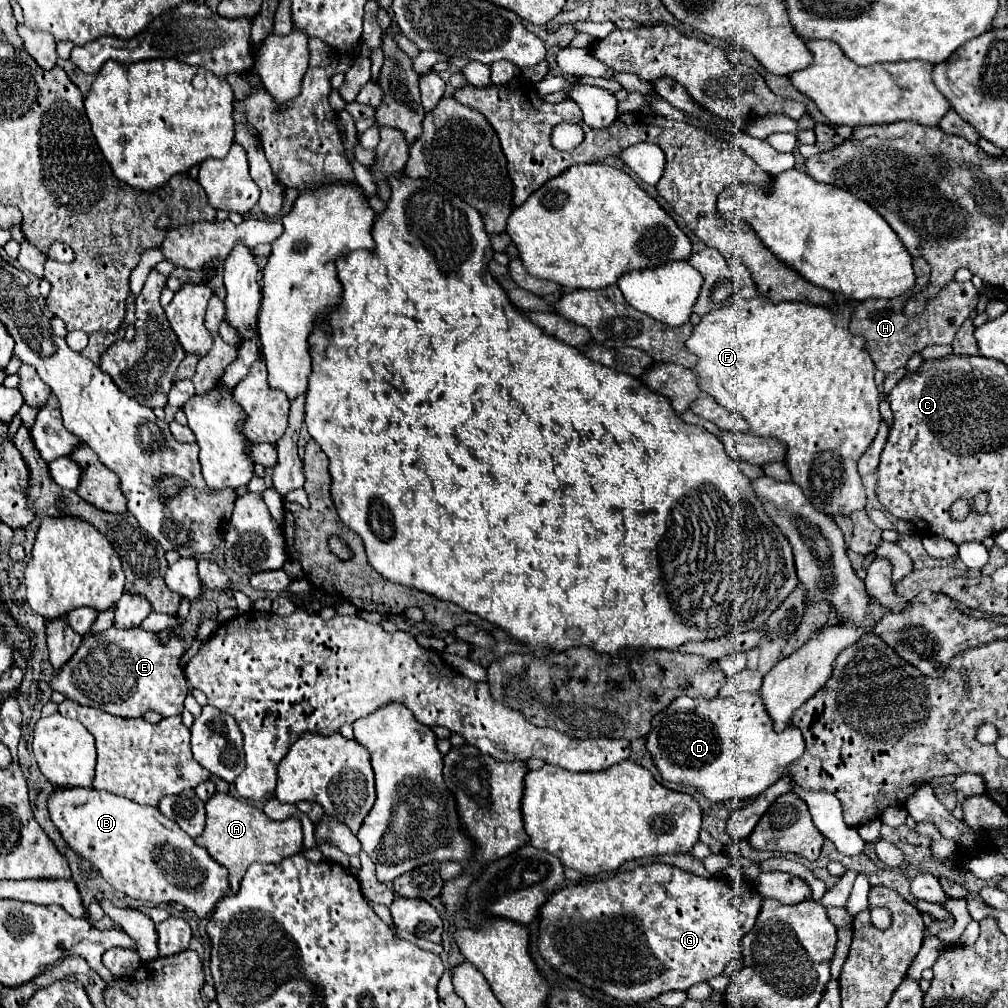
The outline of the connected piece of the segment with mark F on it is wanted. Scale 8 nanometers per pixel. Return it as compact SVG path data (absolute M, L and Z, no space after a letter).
M752 298L752 300L736 300L734 304L730 304L728 308L720 308L720 310L712 310L708 314L704 314L700 318L700 324L694 326L690 338L686 340L686 348L688 352L696 354L698 362L694 366L694 374L700 378L700 390L706 392L708 396L712 396L716 402L720 402L722 408L726 408L730 414L740 416L744 422L748 422L750 432L758 434L758 436L774 436L780 442L786 444L786 468L792 476L792 482L796 482L804 496L810 498L810 504L828 514L828 516L850 516L856 510L862 510L866 504L866 494L864 494L864 486L860 480L860 474L856 470L858 458L862 456L862 452L872 444L872 440L876 438L878 426L880 426L880 410L878 410L878 388L874 382L874 362L868 356L868 352L864 350L864 340L860 336L850 334L848 330L848 320L850 320L850 308L848 306L840 306L840 308L822 308L822 306L814 306L814 304L806 304L806 302L780 302L774 304L768 298Z

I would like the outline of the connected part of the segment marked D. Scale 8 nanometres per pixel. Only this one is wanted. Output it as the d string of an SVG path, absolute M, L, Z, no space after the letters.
M758 694L712 700L680 696L652 718L646 748L664 780L694 788L712 802L728 802L754 798L780 780L788 764L804 754L804 738L794 726L776 734Z

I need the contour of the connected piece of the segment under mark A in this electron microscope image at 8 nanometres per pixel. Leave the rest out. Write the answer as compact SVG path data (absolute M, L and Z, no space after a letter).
M216 792L206 802L206 828L202 836L194 840L198 846L204 846L216 862L228 868L230 888L228 894L238 892L240 882L246 874L246 868L254 862L264 864L280 864L280 860L300 852L302 848L302 826L298 818L288 818L284 822L270 820L260 808L250 806L230 794Z

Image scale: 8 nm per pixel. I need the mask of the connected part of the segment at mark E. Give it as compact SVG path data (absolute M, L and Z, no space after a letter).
M108 628L102 634L88 636L82 640L78 652L52 680L52 688L76 700L82 706L100 708L108 714L122 716L122 718L138 718L144 716L148 710L160 712L162 716L178 716L184 710L184 698L188 694L184 672L178 666L184 652L186 652L184 638L176 634L170 636L168 642L160 642L154 632L144 632L140 628L130 628L130 630Z

